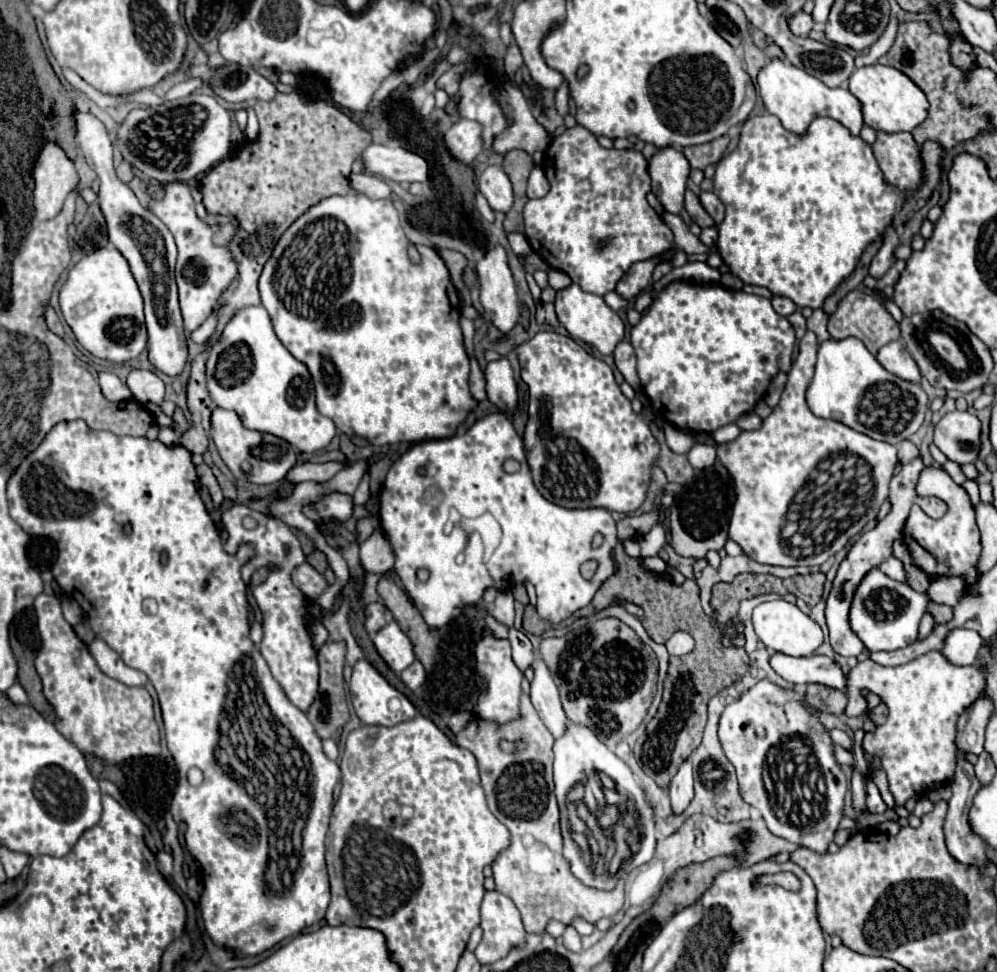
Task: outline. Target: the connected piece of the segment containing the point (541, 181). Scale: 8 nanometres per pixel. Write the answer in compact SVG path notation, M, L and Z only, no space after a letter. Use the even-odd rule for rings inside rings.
M534 167L530 172L529 184L527 184L527 196L543 198L547 192L549 192L549 180L541 167Z

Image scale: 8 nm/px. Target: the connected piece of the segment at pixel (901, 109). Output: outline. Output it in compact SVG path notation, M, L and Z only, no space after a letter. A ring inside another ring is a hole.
M883 64L857 68L849 78L849 90L861 100L865 124L871 126L875 132L911 132L927 118L929 102L925 98L925 92L897 68Z

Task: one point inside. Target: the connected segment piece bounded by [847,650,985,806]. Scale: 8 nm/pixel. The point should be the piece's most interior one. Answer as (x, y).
(917, 745)

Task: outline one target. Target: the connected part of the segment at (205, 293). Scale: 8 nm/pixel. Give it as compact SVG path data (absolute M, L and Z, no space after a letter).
M179 182L167 184L165 196L161 200L151 202L151 212L157 214L157 218L161 218L161 222L169 228L169 232L173 234L177 242L177 250L179 250L177 286L179 286L179 302L181 302L181 312L183 312L183 326L187 332L193 332L209 318L219 294L237 276L235 262L223 246L213 246L211 236L217 230L217 226L211 228L197 218L195 202L189 194L187 184L179 184Z

